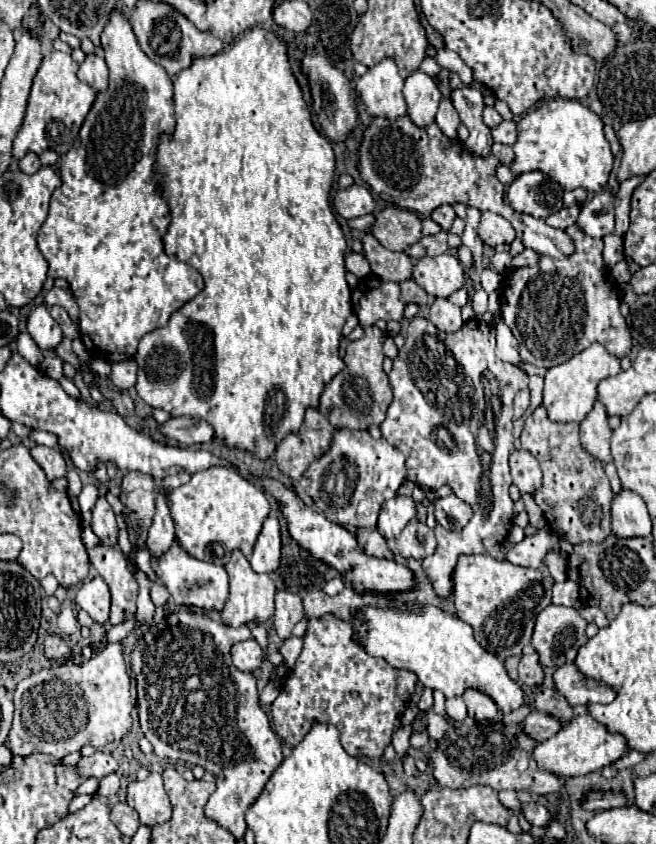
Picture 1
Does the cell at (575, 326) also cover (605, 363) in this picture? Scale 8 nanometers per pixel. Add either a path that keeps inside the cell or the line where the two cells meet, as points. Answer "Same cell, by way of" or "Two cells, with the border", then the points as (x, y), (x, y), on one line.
Two cells, with the border (568, 361), (572, 356), (579, 354), (582, 350), (586, 350), (586, 348), (595, 343), (602, 344), (612, 356), (616, 356), (616, 358), (623, 361)

